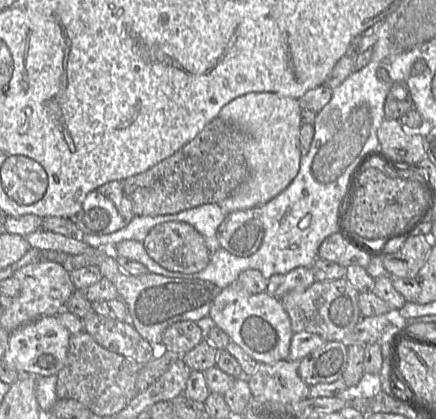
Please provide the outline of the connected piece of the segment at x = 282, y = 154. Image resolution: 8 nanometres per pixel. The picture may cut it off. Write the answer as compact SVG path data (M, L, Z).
M250 92L233 99L218 117L247 135L244 156L249 174L245 182L218 204L226 213L262 206L285 190L299 172L302 158L299 134L302 125L298 99L275 92Z

